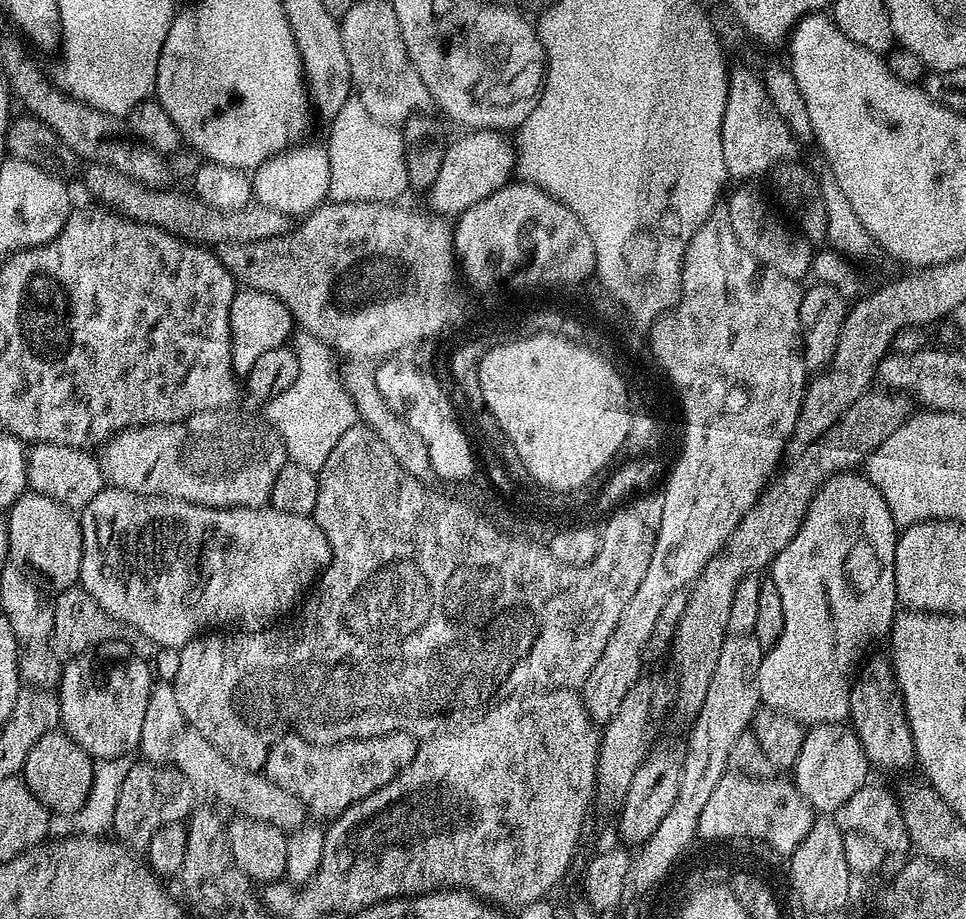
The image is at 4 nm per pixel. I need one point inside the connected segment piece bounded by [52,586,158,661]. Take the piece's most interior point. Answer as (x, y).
(80, 623)

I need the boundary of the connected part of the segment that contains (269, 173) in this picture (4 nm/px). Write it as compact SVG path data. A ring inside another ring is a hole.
M301 142L287 148L277 156L251 169L252 198L270 210L282 210L282 214L293 218L303 218L328 200L330 190L330 162L328 150L323 143Z

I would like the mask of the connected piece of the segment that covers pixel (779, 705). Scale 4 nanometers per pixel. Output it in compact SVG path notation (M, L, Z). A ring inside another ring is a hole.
M859 471L837 472L814 494L814 498L808 503L808 509L798 534L794 534L790 546L786 546L786 550L782 550L782 554L775 556L770 565L770 578L774 582L774 586L778 586L778 595L782 598L782 614L786 617L786 622L778 642L767 649L761 658L761 668L757 674L757 688L760 691L763 707L770 708L773 712L793 716L795 720L799 720L805 726L839 724L848 720L848 703L852 693L854 669L869 655L868 647L875 640L880 640L883 636L885 639L891 633L892 624L898 615L898 601L894 586L894 550L896 549L897 535L898 529L890 514L890 506L886 506L886 498L882 498L878 486L874 486L868 480L867 475L861 474Z

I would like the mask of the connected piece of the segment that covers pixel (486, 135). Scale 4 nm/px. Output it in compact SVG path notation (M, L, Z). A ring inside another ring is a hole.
M491 128L468 130L455 141L449 143L442 158L442 170L438 170L438 178L434 178L432 187L427 189L427 207L435 215L455 218L460 213L470 210L474 202L482 202L482 198L490 198L494 190L506 186L516 171L516 150L511 139L508 140L503 131Z

